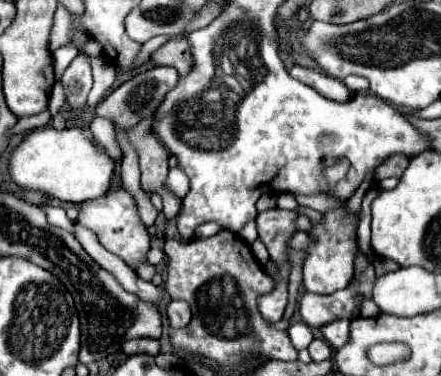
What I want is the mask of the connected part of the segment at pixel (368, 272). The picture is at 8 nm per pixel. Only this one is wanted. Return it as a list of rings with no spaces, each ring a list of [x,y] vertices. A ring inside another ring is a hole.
[[[370,255],[370,265],[362,273],[354,275],[356,279],[352,279],[346,289],[332,295],[304,293],[300,301],[302,321],[314,329],[320,329],[336,319],[352,319],[354,311],[362,305],[362,301],[372,297],[372,285],[376,281],[372,259],[374,255]]]

